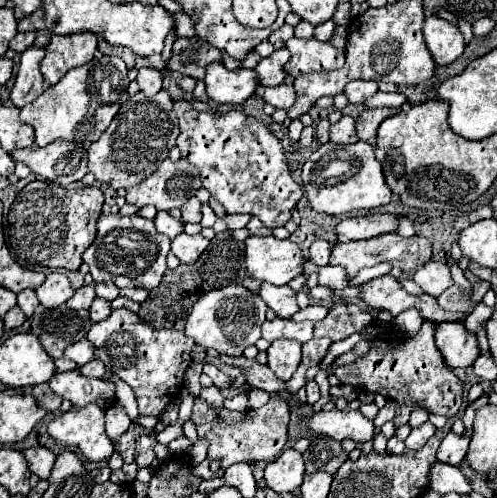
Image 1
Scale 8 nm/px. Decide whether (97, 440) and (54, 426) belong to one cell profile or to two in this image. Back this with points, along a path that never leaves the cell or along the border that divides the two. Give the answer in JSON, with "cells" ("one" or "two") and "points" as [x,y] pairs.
{"cells":"one","points":[[75,428]]}

